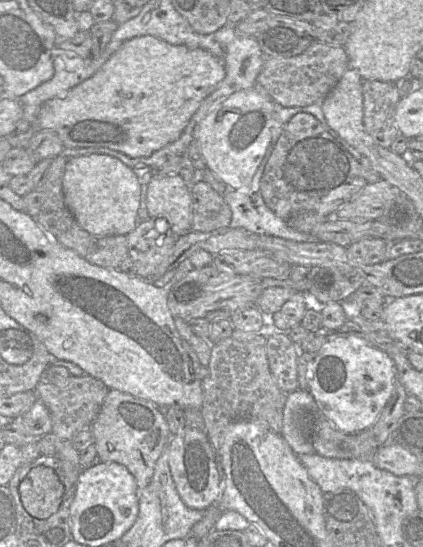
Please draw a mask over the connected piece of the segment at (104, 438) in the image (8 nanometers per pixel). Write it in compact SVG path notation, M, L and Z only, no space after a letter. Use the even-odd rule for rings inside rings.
M113 389L108 391L90 429L100 461L125 466L134 476L139 491L150 482L155 463L172 437L157 405Z

